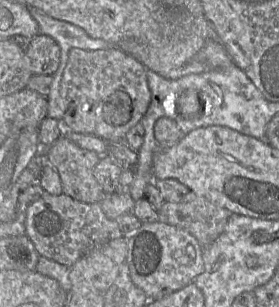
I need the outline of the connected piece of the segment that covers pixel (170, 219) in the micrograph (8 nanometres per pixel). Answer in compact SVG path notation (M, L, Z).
M190 191L179 202L164 202L158 221L193 235L201 247L213 243L224 231L233 214Z

